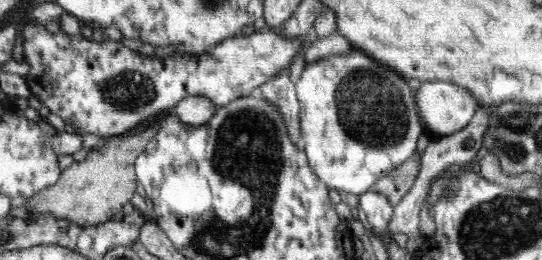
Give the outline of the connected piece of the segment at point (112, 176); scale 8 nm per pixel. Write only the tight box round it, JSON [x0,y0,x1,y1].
[26,120,161,226]

